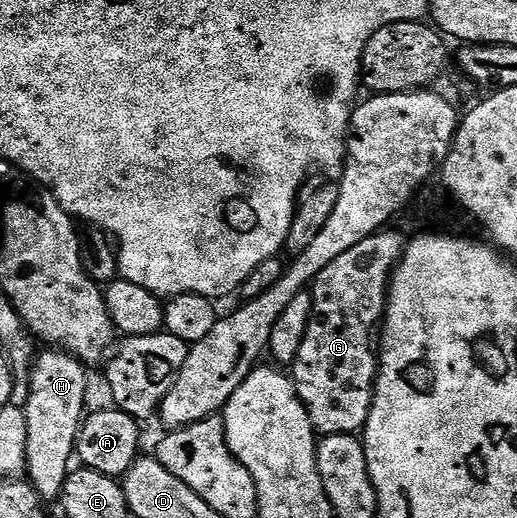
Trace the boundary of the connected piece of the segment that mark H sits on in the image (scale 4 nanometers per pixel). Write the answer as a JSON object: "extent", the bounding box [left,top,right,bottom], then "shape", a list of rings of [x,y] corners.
{"extent":[22,349,89,501],"shape":[[[43,349],[34,356],[29,372],[27,384],[29,393],[26,403],[22,404],[23,416],[27,422],[27,440],[25,453],[27,454],[26,478],[37,489],[37,493],[45,501],[58,500],[67,476],[72,470],[73,460],[76,458],[76,439],[79,435],[81,422],[85,413],[85,389],[89,371],[84,364],[66,351],[58,349]]]}

